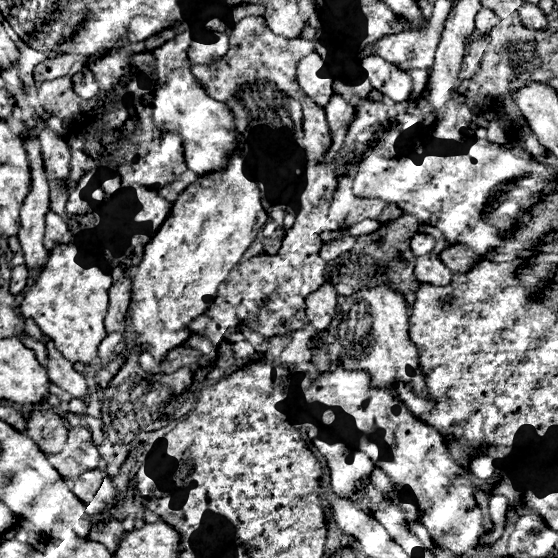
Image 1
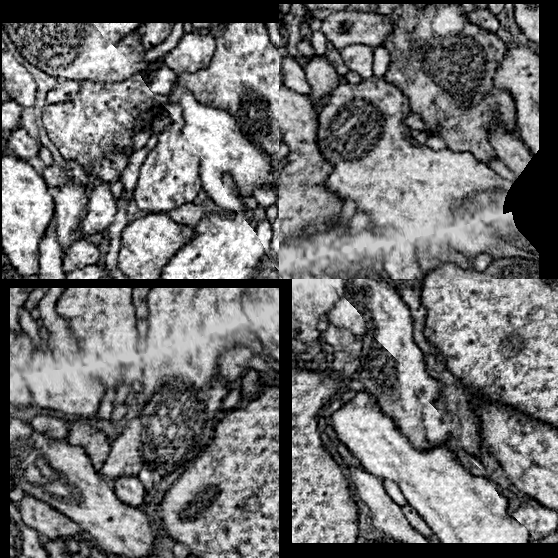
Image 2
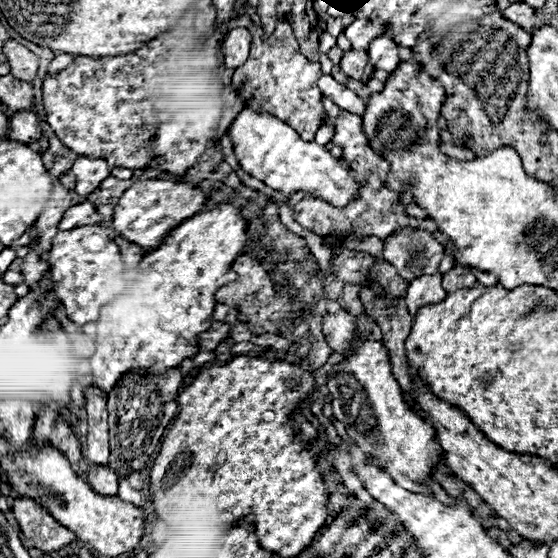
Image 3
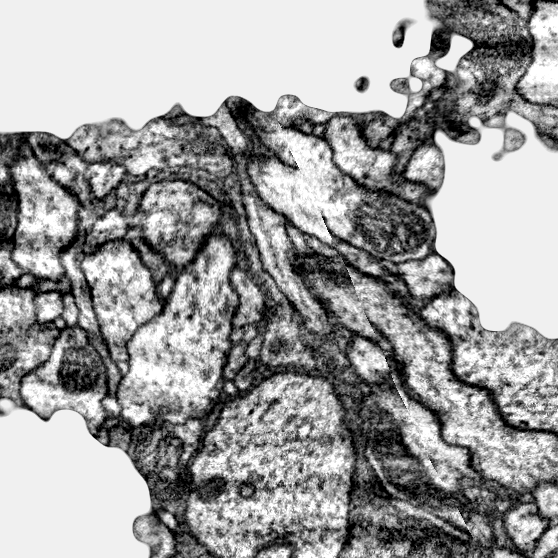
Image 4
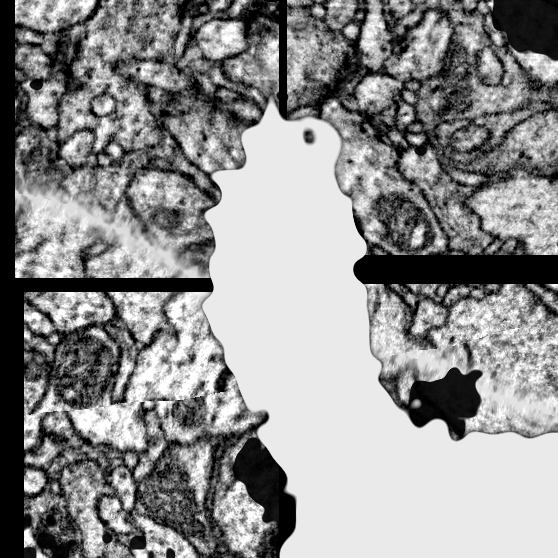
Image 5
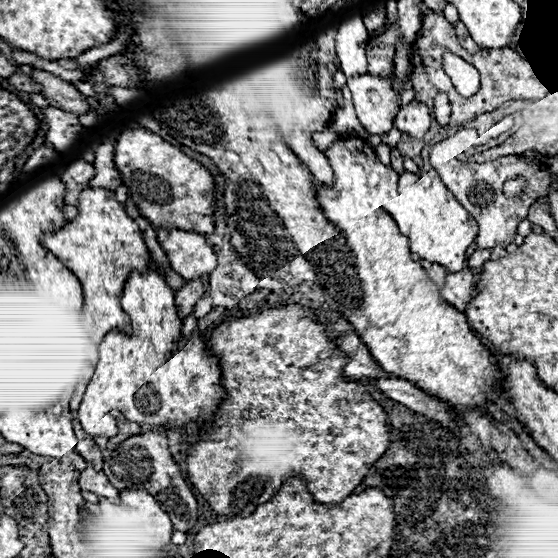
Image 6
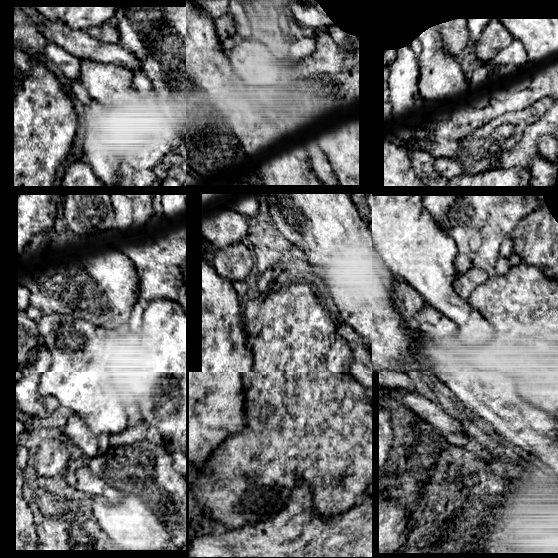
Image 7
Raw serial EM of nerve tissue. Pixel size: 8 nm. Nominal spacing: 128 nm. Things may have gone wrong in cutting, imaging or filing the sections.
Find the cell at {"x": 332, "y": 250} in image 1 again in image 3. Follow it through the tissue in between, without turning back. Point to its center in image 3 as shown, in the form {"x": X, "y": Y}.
{"x": 353, "y": 267}

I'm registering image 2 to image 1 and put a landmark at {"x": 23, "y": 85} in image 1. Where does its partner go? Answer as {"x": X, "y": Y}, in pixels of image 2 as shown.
{"x": 36, "y": 110}

